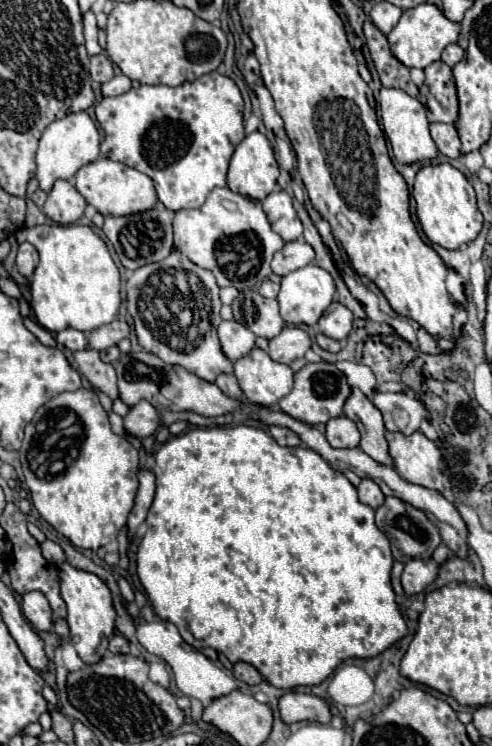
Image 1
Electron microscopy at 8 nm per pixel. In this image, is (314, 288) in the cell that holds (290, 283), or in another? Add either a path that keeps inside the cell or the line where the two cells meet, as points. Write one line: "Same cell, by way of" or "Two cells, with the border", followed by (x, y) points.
Same cell, by way of (301, 277)

